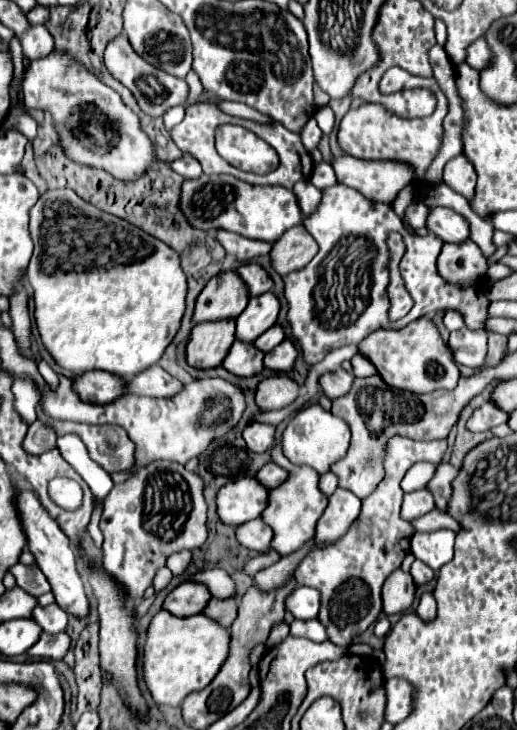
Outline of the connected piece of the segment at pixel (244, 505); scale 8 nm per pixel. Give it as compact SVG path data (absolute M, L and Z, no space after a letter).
M240 478L220 488L216 504L218 516L224 524L240 526L248 520L260 518L268 504L268 488L256 478Z

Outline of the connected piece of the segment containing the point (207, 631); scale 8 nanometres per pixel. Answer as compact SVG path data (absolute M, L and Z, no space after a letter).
M162 610L154 616L148 628L144 650L144 676L148 690L160 706L180 706L190 692L202 690L214 680L228 658L228 650L230 630L220 626L216 620L204 614L178 618L168 610Z

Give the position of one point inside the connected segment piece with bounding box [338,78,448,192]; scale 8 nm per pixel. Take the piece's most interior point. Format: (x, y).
(370, 133)

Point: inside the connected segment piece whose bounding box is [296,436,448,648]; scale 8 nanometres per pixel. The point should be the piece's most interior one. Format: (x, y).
(349, 575)

